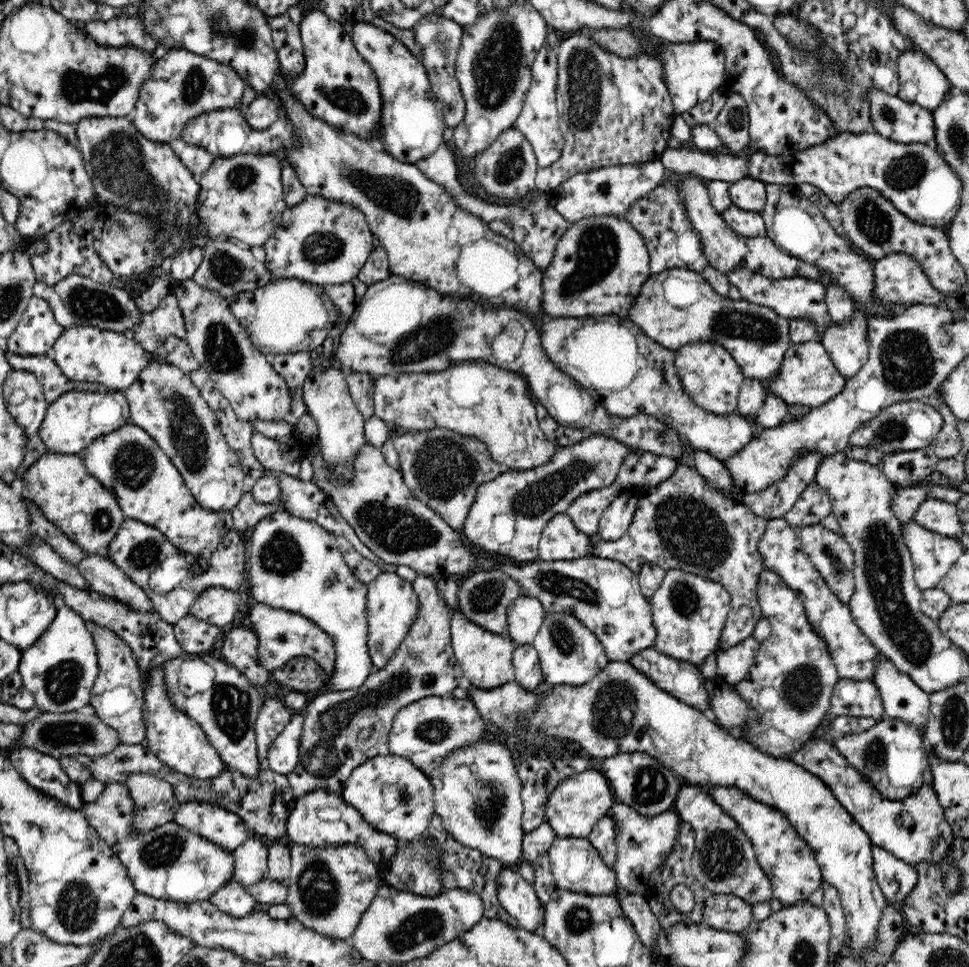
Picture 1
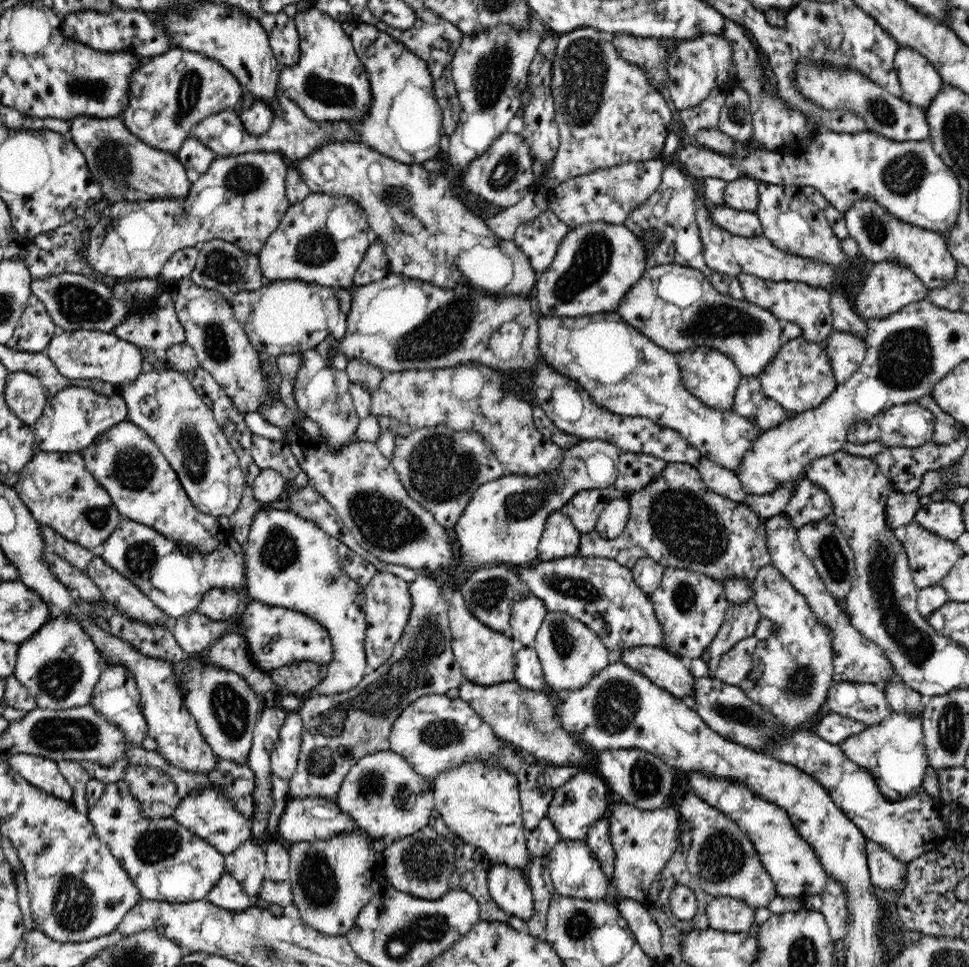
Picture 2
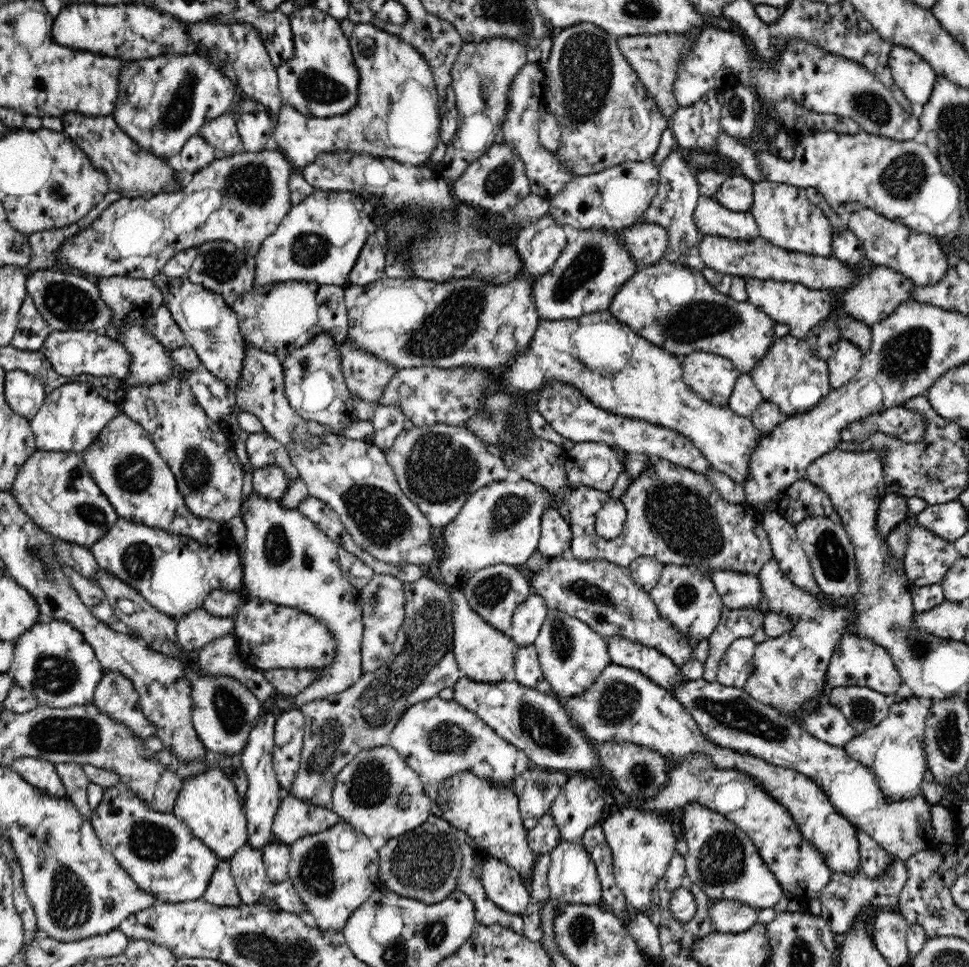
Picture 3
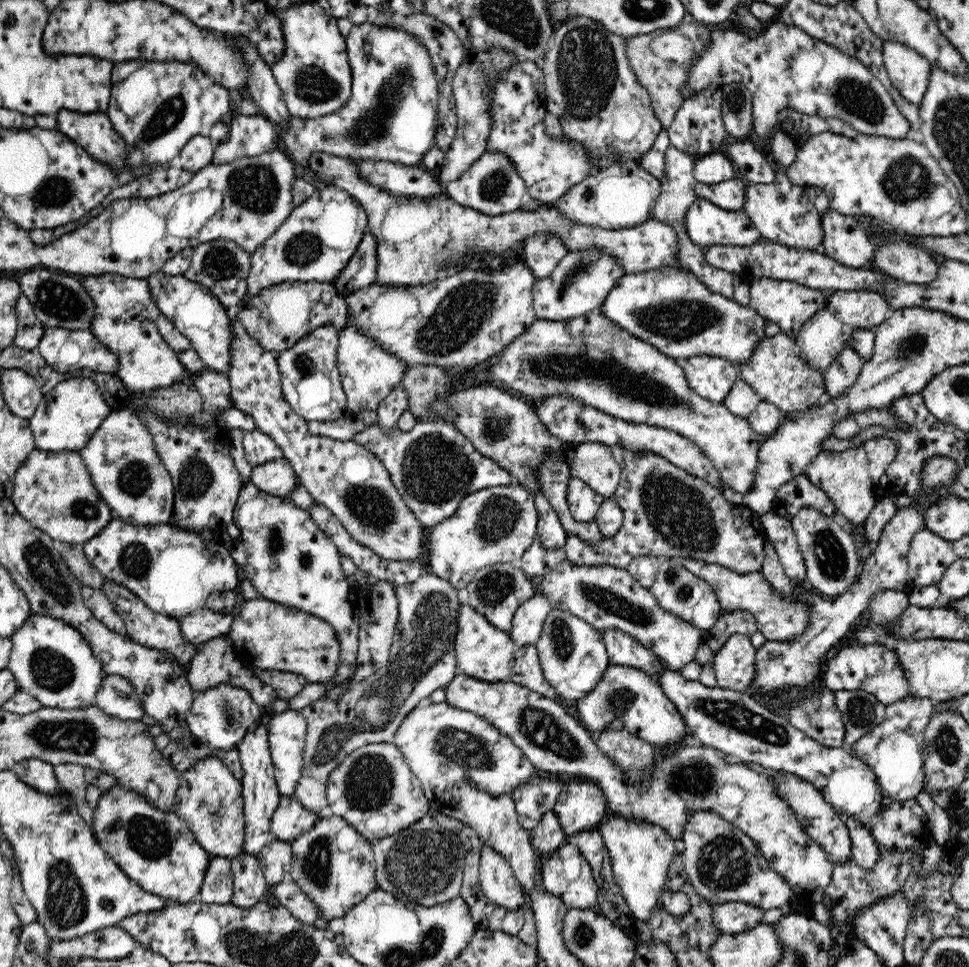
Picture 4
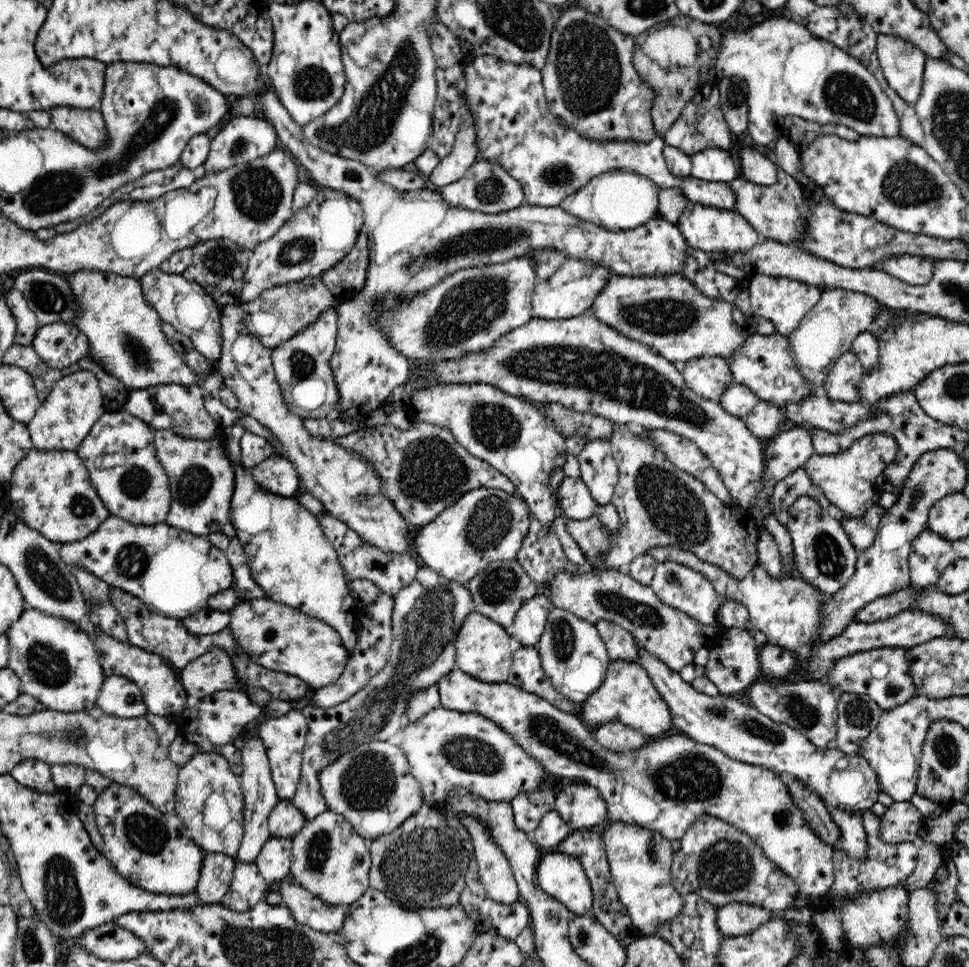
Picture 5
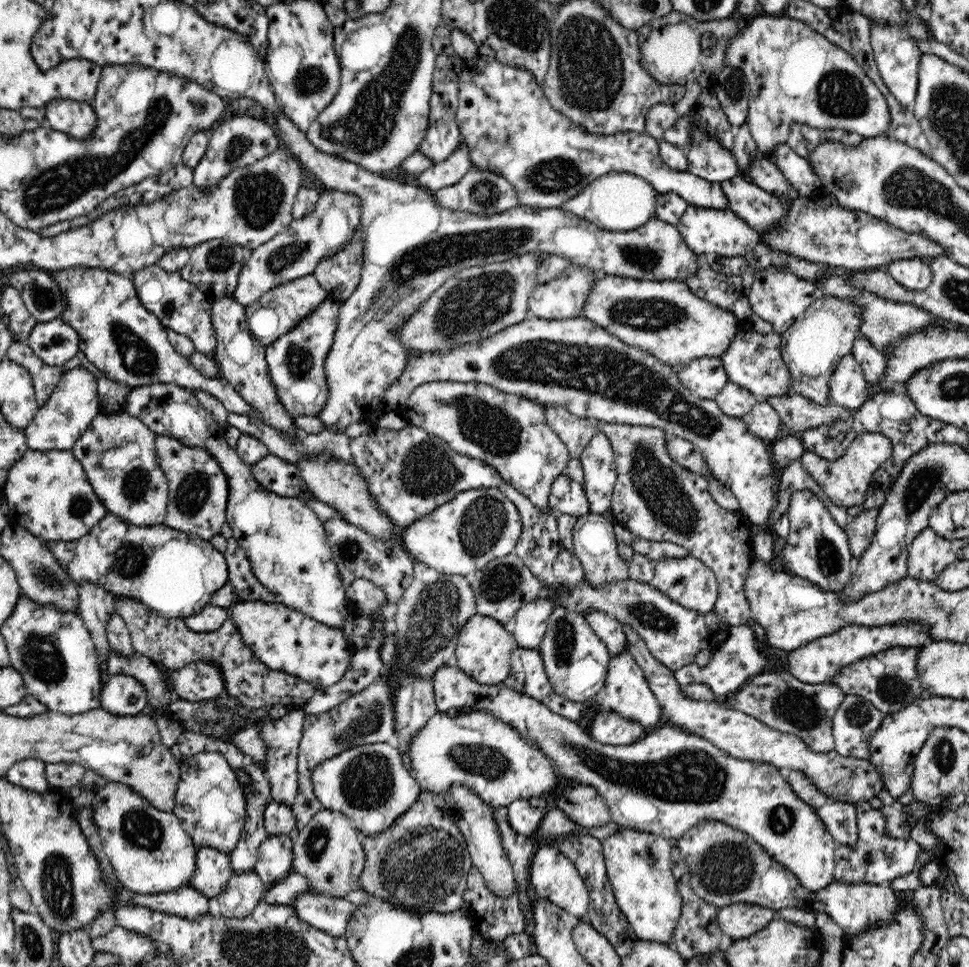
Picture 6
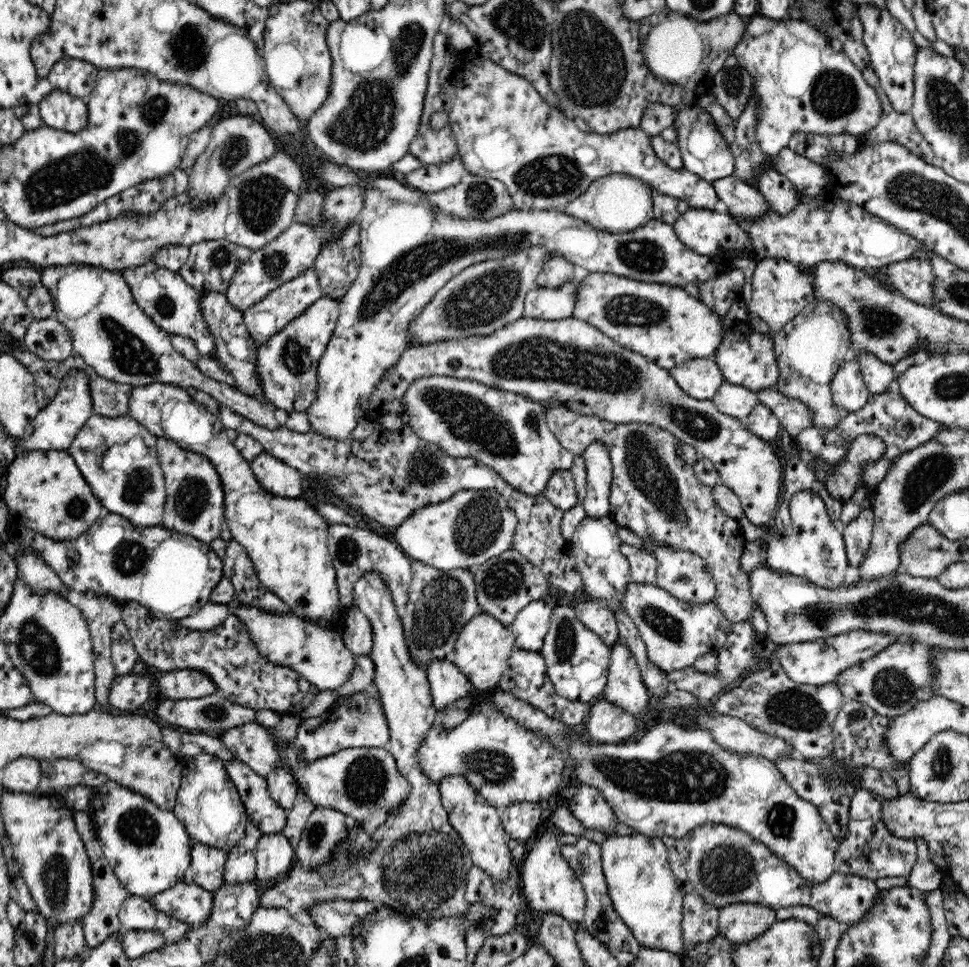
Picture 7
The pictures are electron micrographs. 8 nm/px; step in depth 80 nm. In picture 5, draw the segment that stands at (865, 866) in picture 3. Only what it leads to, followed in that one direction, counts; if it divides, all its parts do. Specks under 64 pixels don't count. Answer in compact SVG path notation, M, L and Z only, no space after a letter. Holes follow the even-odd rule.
M824 801L828 815L836 823L840 838L836 842L836 848L842 849L848 856L854 859L866 859L866 833L862 827L862 817L859 811L845 810L844 808L833 808Z

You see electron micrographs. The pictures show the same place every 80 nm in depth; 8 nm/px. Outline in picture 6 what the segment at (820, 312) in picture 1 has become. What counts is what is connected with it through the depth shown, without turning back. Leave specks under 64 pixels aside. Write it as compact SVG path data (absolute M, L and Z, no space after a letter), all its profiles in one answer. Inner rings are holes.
M768 266L755 271L755 279L749 294L752 312L770 322L779 335L819 297L817 283L796 276L788 266Z

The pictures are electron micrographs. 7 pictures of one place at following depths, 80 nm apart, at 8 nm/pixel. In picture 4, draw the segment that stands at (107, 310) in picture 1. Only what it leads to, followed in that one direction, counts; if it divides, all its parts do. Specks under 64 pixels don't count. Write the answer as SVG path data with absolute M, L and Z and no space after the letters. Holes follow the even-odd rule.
M40 268L24 273L18 278L18 284L22 294L28 297L36 317L45 327L86 330L90 326L90 320L94 316L94 303L78 278L60 276L49 272L48 268Z

